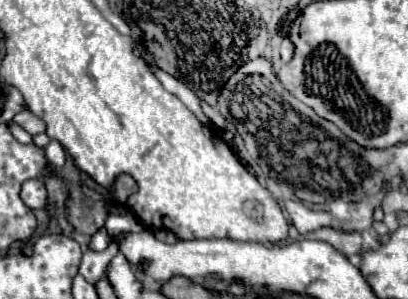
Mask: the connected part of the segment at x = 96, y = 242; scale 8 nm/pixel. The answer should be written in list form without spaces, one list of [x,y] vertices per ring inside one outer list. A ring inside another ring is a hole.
[[[103,226],[103,228],[99,228],[99,230],[97,230],[97,234],[93,234],[93,240],[91,240],[89,248],[91,248],[91,250],[105,250],[105,248],[109,246],[109,242],[111,242],[111,240],[113,240],[113,238],[109,236],[107,228]]]

